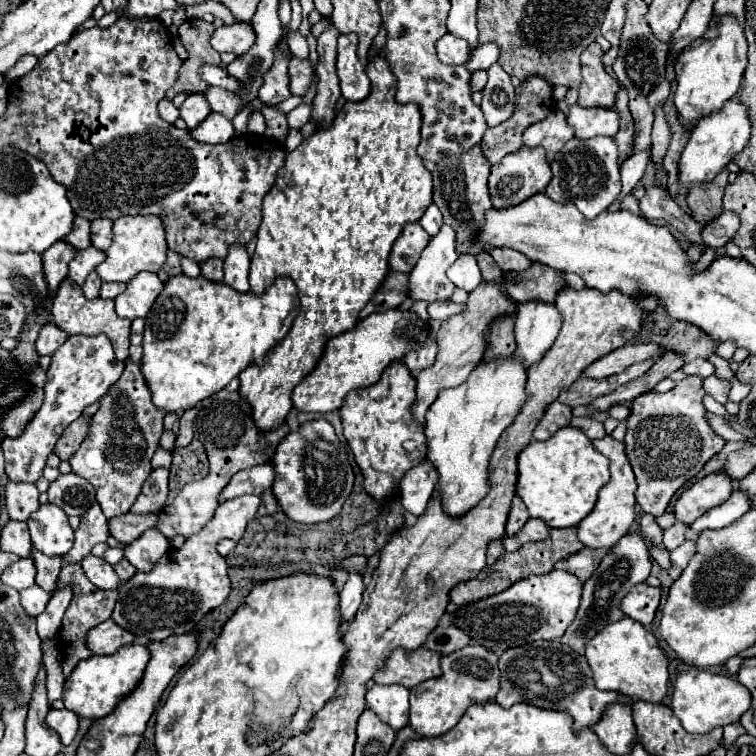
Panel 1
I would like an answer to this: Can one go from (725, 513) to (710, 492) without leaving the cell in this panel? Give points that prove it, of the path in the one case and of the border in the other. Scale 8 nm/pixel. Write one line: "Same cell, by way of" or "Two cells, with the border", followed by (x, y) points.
Two cells, with the border (690, 527), (704, 512), (708, 512), (708, 510), (720, 506), (720, 504), (728, 500), (733, 492), (734, 482)

